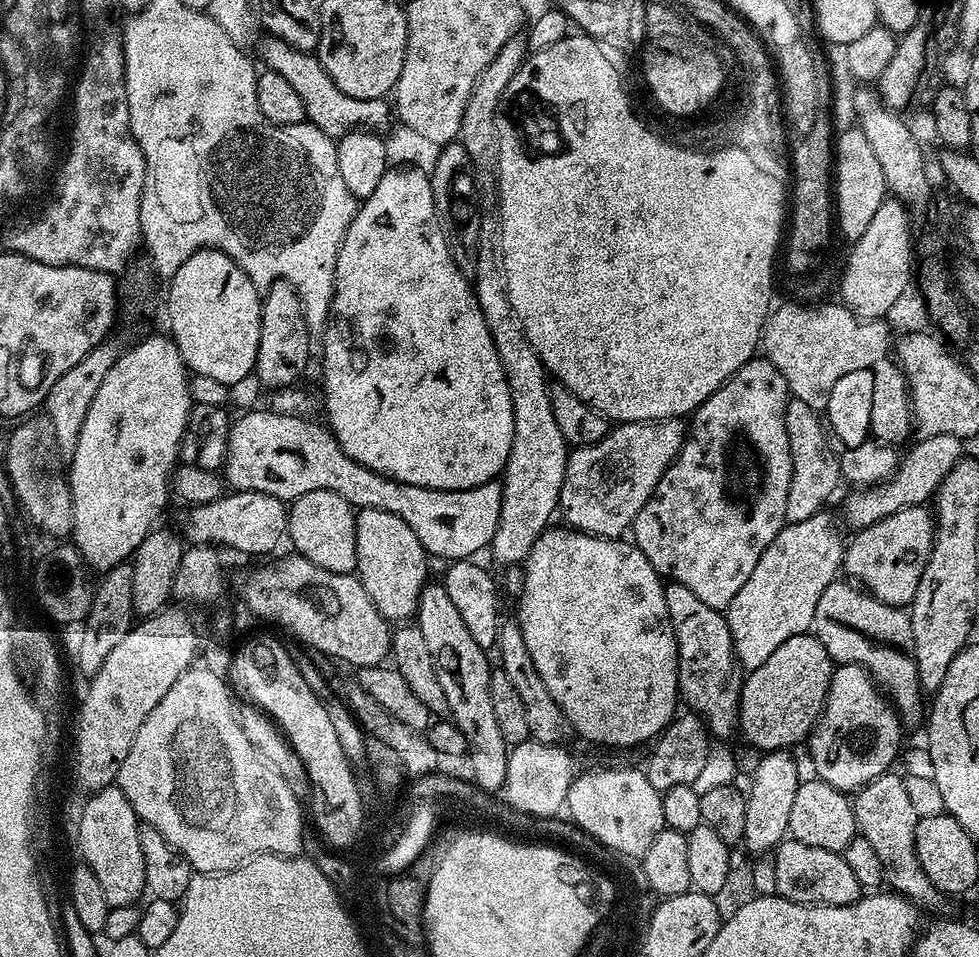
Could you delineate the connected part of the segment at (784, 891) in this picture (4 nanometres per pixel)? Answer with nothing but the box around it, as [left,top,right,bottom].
[774,838,862,906]

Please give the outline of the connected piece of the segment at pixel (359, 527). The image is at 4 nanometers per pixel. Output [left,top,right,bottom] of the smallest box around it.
[356,508,430,622]

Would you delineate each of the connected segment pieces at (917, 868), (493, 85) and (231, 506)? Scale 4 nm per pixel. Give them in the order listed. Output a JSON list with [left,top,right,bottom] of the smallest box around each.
[[852,770,946,910],[459,35,570,565],[182,490,288,558]]

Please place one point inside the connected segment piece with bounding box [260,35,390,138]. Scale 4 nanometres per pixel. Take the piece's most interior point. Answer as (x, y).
(336, 114)

